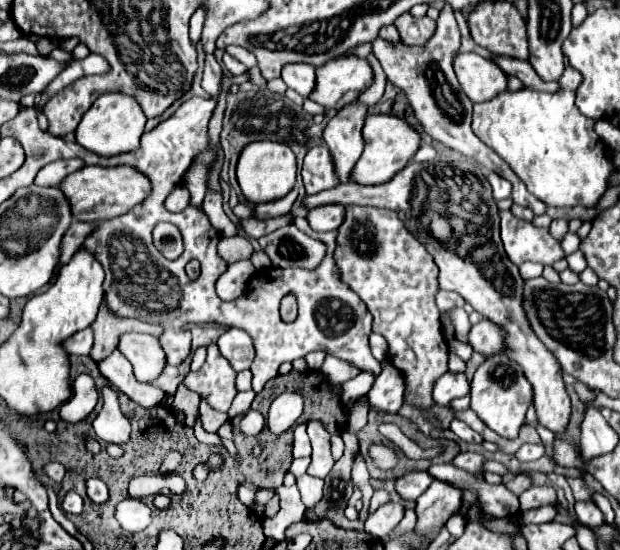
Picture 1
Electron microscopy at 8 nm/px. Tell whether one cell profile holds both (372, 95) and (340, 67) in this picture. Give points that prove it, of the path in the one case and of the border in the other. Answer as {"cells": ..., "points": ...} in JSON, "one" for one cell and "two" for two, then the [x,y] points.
{"cells":"two","points":[[356,103],[357,98],[373,83],[373,69],[371,63],[366,58]]}

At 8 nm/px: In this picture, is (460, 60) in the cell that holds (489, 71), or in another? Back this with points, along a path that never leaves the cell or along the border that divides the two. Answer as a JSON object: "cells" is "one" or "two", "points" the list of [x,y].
{"cells":"one","points":[[474,70]]}

